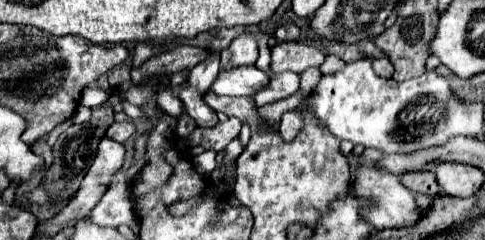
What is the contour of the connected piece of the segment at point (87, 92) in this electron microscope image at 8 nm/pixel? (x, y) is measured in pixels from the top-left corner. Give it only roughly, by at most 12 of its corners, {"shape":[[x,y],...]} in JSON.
{"shape":[[101,86],[83,90],[81,106],[97,108],[105,104],[113,90]]}

